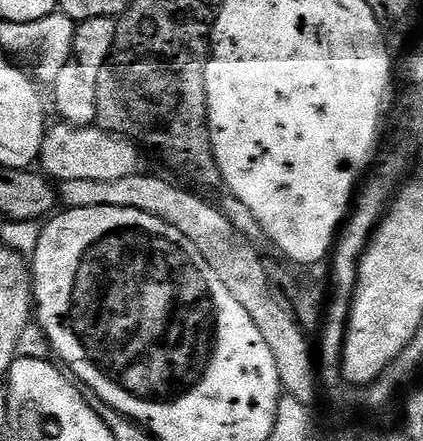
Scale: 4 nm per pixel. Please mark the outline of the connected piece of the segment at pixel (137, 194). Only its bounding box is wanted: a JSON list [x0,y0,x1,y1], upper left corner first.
[58,174,318,405]

